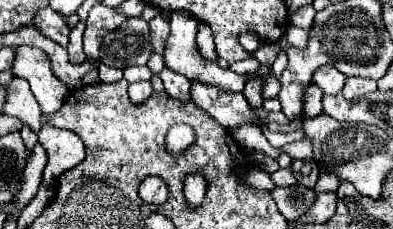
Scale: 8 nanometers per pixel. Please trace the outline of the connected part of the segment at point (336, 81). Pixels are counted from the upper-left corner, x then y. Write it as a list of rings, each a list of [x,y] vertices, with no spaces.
[[[325,65],[319,71],[315,71],[313,81],[325,95],[337,95],[345,85],[345,75],[339,73],[333,65]]]

